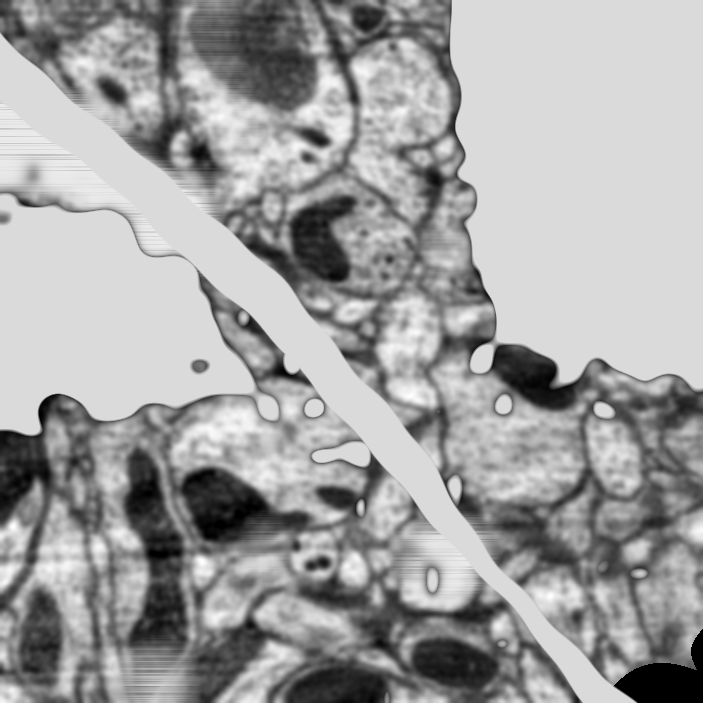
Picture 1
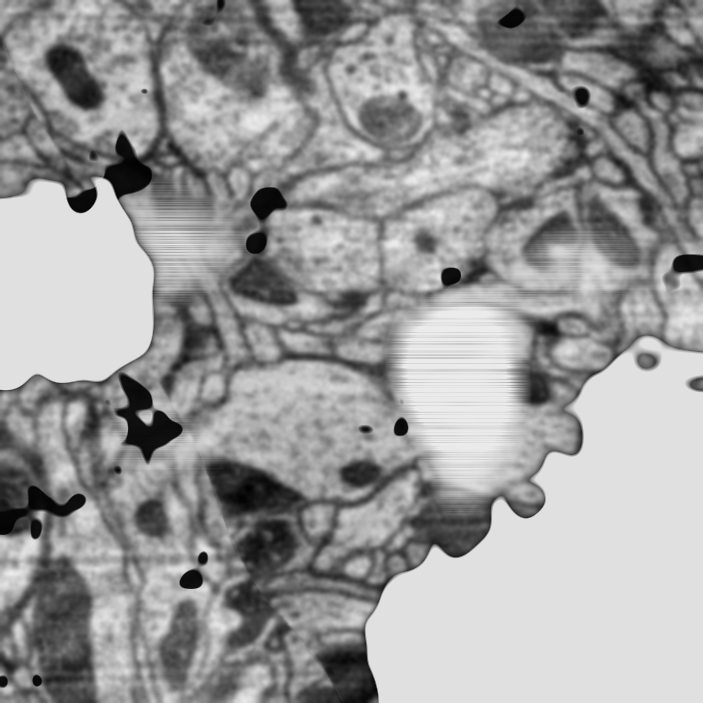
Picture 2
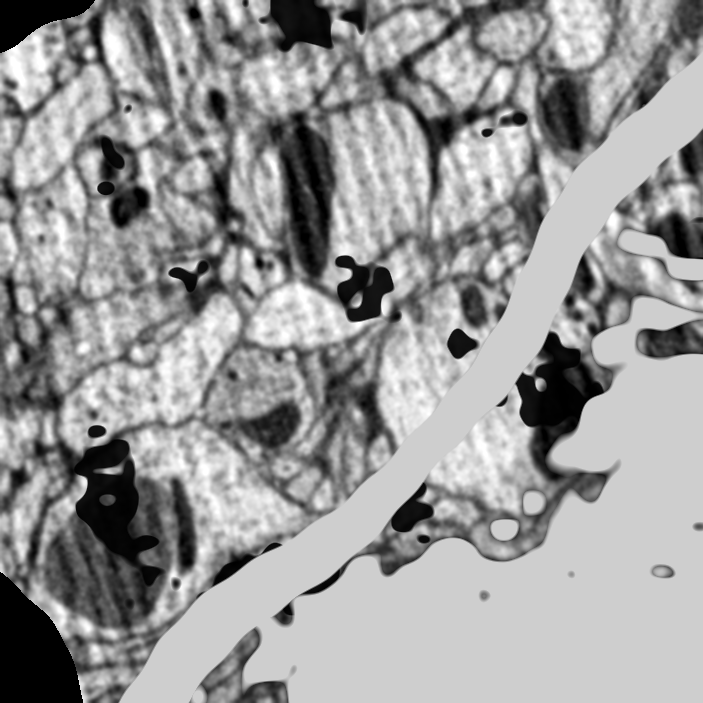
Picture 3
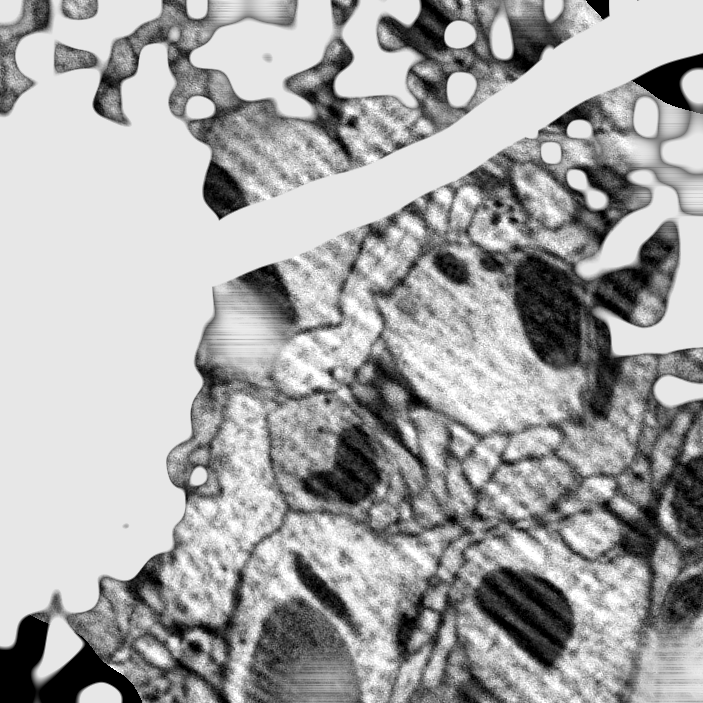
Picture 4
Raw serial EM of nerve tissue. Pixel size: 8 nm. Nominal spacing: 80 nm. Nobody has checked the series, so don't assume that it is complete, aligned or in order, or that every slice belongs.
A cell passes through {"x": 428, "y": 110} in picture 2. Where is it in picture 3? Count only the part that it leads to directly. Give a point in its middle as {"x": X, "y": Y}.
{"x": 108, "y": 400}

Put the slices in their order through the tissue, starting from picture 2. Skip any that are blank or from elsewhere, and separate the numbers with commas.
2, 1, 4, 3

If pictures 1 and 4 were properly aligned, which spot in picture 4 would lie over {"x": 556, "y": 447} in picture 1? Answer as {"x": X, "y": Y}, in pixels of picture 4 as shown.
{"x": 235, "y": 135}

